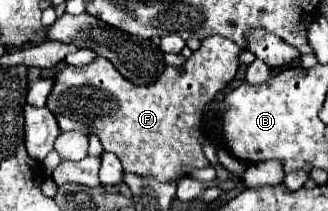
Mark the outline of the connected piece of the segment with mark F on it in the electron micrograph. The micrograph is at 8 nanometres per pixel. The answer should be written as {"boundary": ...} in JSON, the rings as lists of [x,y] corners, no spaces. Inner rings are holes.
{"boundary":[[[210,36],[184,66],[166,66],[150,86],[136,86],[126,80],[110,60],[96,58],[86,68],[64,68],[54,82],[46,106],[56,116],[62,132],[76,130],[98,134],[106,152],[120,158],[124,172],[154,176],[158,182],[180,180],[210,162],[204,156],[202,116],[214,96],[236,76],[240,48],[222,36]]]}

